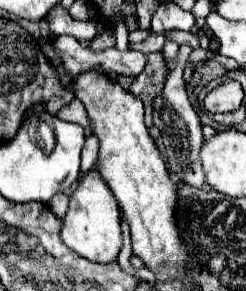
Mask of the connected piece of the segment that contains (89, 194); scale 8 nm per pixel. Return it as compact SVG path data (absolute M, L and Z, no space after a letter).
M87 171L73 191L69 199L67 215L63 217L61 225L61 241L71 247L75 253L89 261L97 263L111 263L117 259L121 249L121 217L119 217L119 205L115 197L111 195L109 187L103 183L101 175L97 171Z

